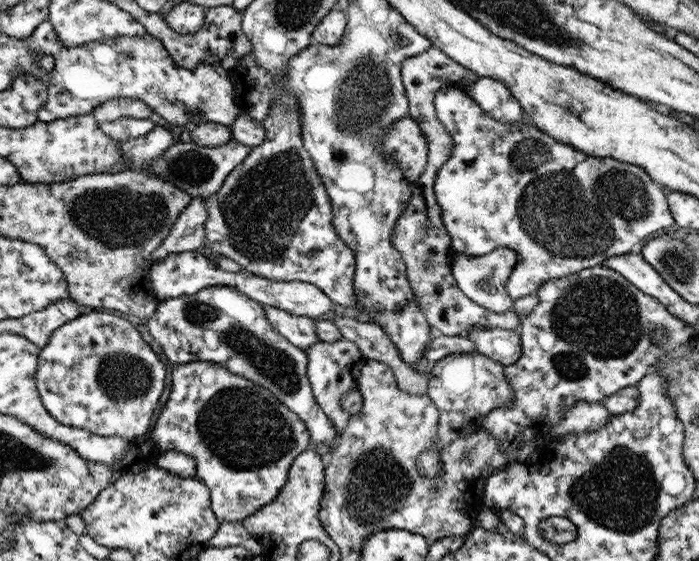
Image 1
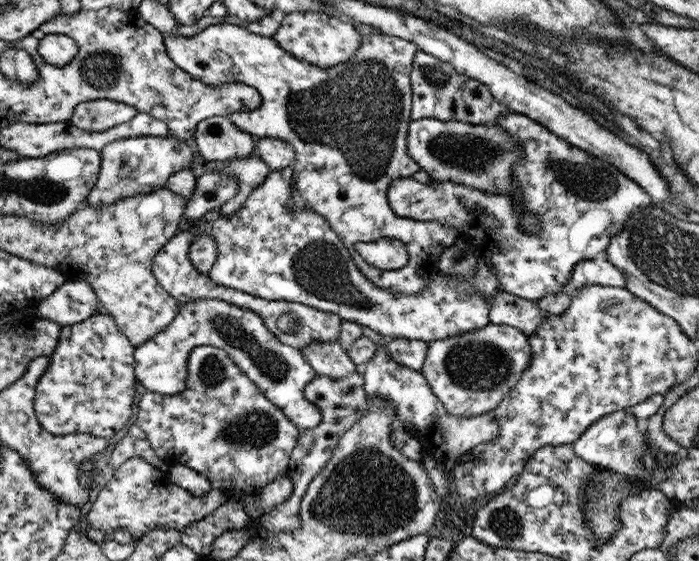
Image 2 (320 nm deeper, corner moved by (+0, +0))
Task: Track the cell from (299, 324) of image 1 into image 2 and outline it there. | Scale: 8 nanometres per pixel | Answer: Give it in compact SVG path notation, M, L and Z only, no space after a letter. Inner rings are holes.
M310 342L301 354L319 376L343 378L355 371L355 363L336 342Z

